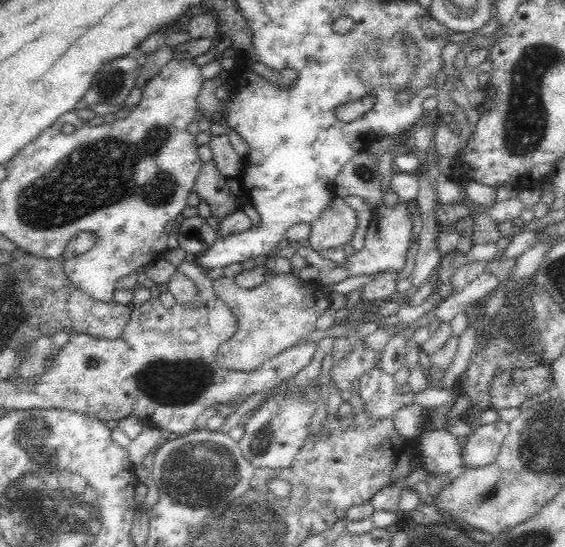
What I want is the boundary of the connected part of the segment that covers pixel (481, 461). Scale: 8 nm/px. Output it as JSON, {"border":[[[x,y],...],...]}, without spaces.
{"border":[[[497,420],[492,424],[475,427],[469,436],[460,438],[461,469],[476,469],[493,464],[508,432],[507,422]]]}

